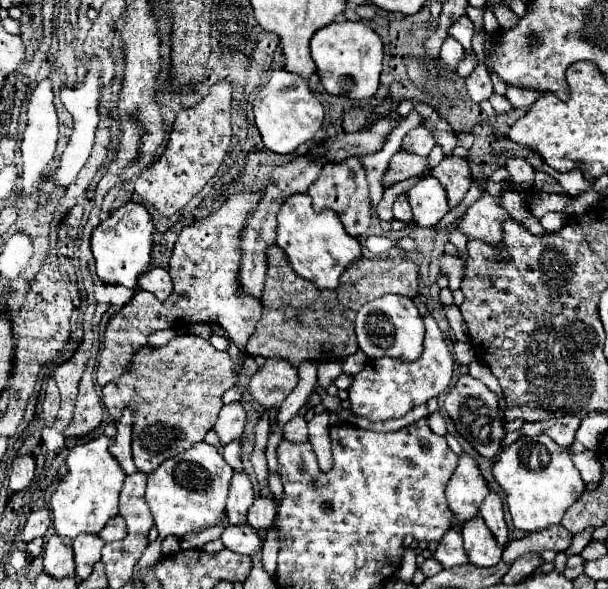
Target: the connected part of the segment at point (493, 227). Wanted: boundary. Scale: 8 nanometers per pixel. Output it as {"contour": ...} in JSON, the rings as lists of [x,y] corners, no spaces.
{"contour":[[[485,192],[473,206],[467,208],[459,220],[457,230],[467,236],[467,240],[487,242],[499,260],[507,258],[507,248],[503,246],[503,222],[513,220],[513,216],[501,206],[501,194],[493,196]]]}

